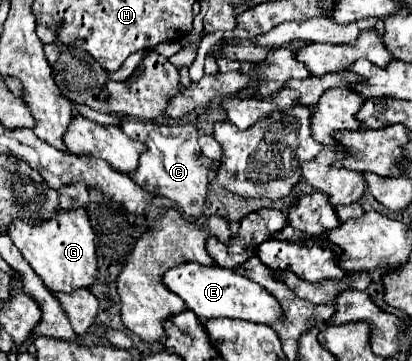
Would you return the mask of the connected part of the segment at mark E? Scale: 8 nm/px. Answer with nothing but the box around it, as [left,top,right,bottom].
[162,262,282,324]

